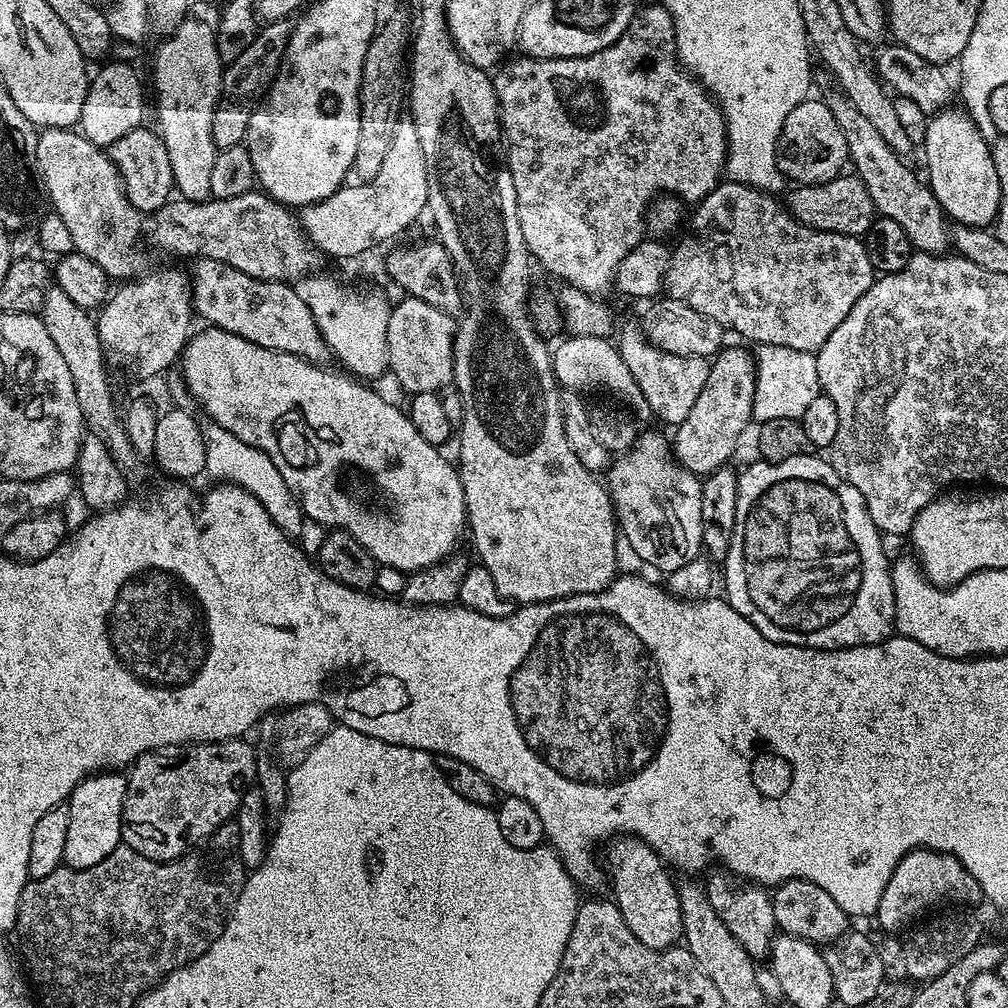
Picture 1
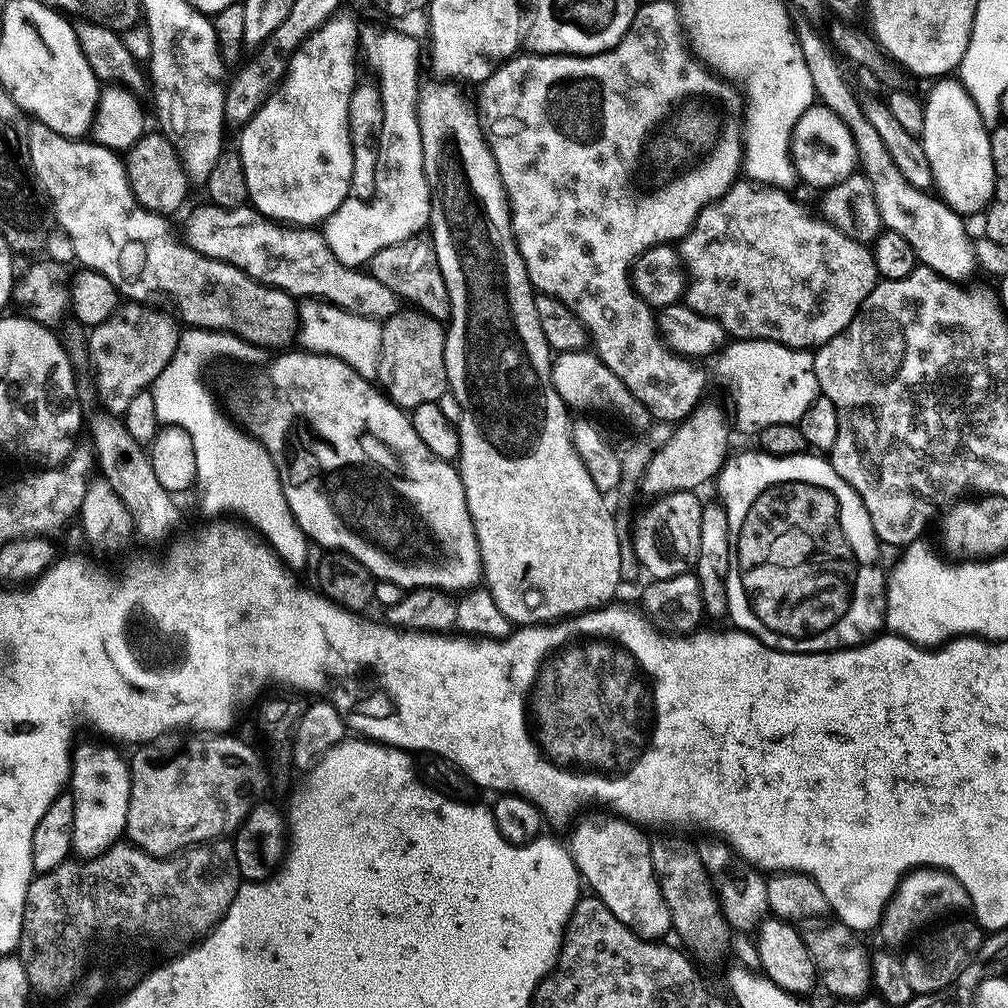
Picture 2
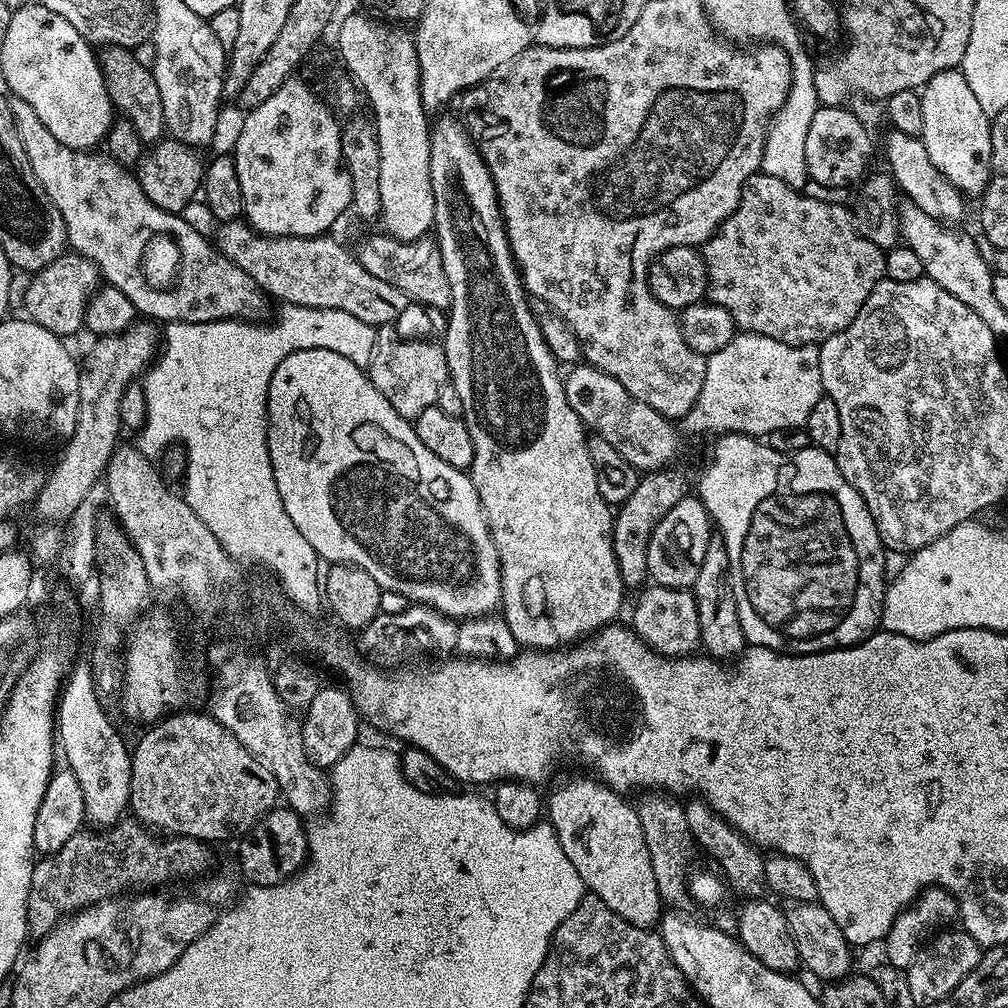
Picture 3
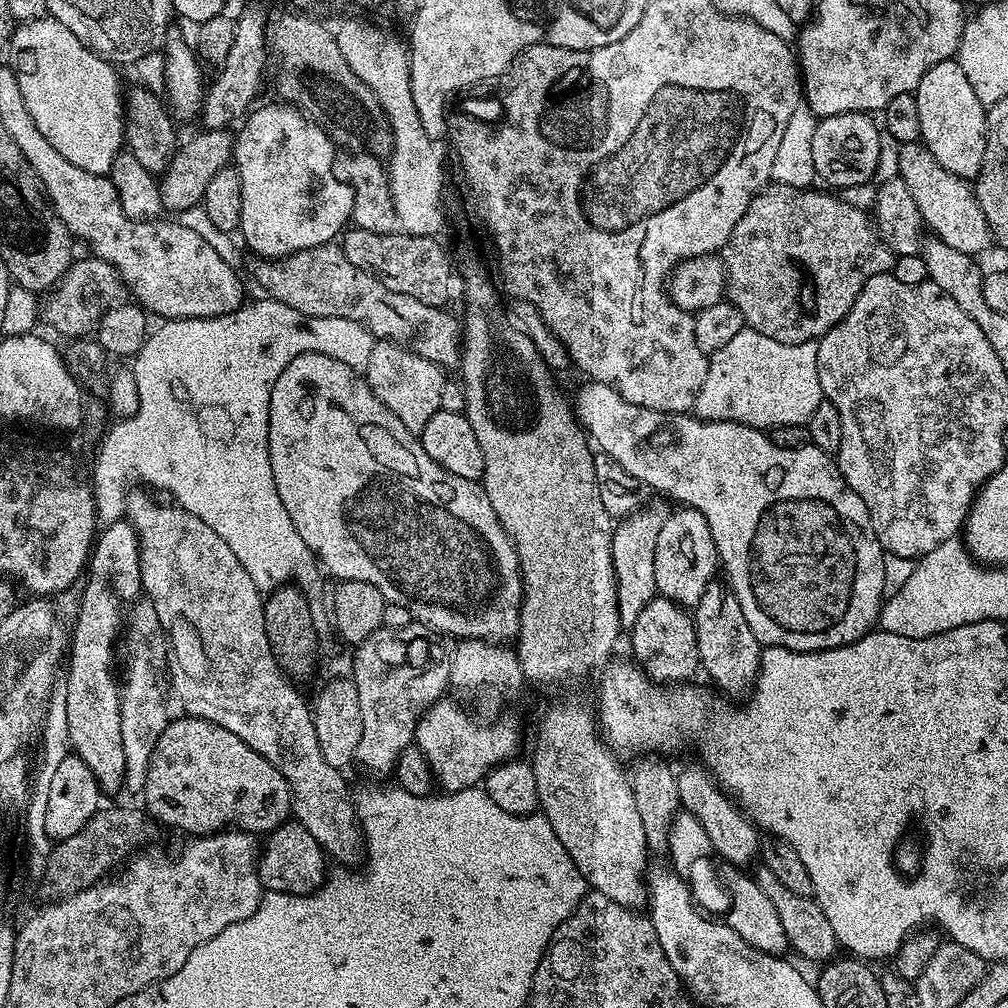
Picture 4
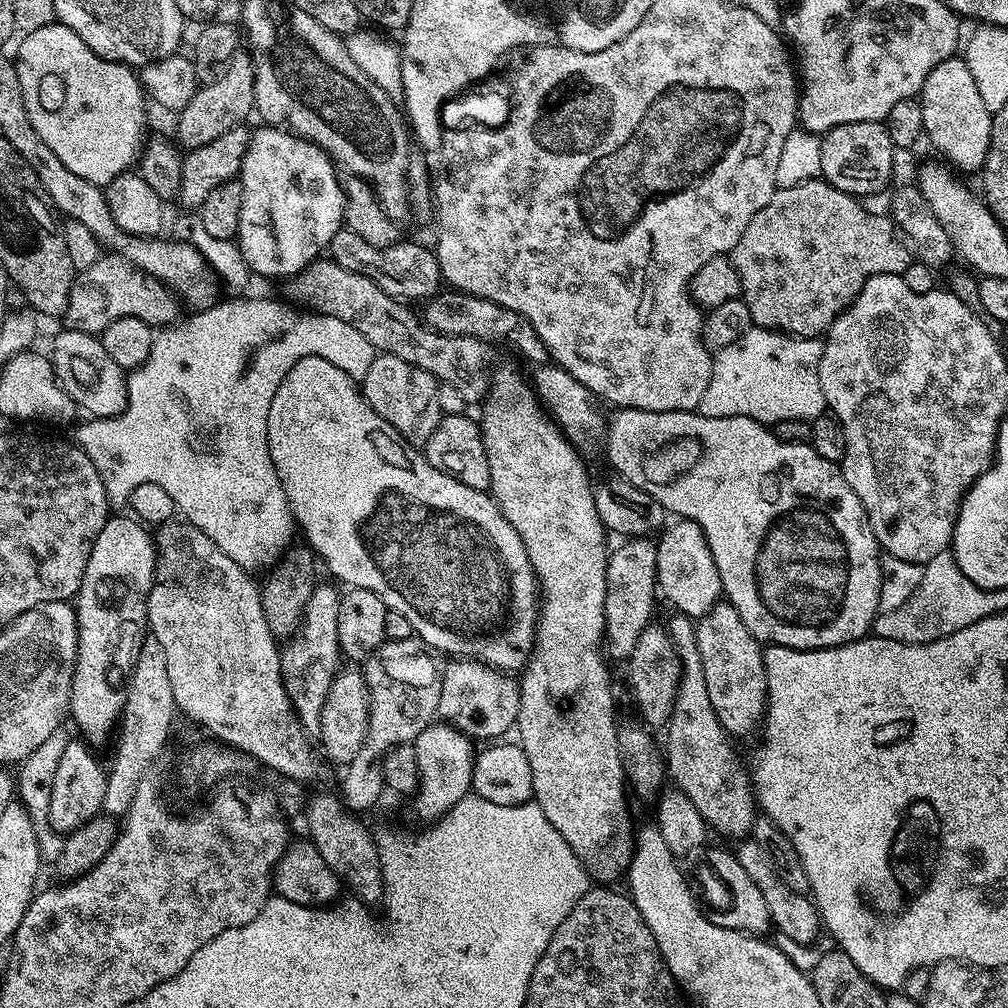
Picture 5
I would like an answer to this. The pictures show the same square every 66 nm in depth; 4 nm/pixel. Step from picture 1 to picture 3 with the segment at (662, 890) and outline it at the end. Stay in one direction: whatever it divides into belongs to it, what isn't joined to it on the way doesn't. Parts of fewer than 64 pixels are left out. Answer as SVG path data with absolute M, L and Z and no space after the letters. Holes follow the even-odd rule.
M568 780L560 784L546 796L546 820L551 824L555 838L566 850L566 858L570 858L574 870L582 878L585 889L591 895L602 898L618 918L626 918L639 928L652 928L662 915L662 901L658 894L658 886L654 878L654 870L650 862L650 850L646 850L646 834L642 834L642 822L638 818L635 807L627 804L621 793L609 788L603 780Z

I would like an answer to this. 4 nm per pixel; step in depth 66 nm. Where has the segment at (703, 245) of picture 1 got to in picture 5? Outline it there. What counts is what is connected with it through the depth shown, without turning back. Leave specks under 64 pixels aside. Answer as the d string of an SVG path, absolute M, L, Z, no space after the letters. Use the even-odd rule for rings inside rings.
M823 178L807 180L798 186L790 186L789 188L777 187L776 193L770 198L770 202L750 222L750 226L744 231L742 238L738 238L738 242L732 247L730 253L732 265L738 270L742 298L750 310L750 318L755 327L769 328L771 332L784 332L788 336L823 337L827 333L829 326L852 303L852 299L862 290L862 286L871 276L877 274L894 274L898 276L907 270L909 264L913 263L914 260L913 249L901 239L895 223L887 215L884 215L885 217L875 216L864 204L867 203L861 202L857 197L846 194L842 190L838 190Z

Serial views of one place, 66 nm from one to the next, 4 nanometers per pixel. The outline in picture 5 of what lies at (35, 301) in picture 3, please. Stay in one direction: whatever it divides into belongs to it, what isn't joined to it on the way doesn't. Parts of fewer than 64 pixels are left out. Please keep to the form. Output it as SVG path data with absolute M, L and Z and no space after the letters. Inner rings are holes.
M104 254L73 279L62 320L73 332L99 334L110 326L110 322L118 322L122 318L138 318L153 326L172 326L177 323L176 315L180 308L182 304L176 293L165 284L134 267L125 256Z

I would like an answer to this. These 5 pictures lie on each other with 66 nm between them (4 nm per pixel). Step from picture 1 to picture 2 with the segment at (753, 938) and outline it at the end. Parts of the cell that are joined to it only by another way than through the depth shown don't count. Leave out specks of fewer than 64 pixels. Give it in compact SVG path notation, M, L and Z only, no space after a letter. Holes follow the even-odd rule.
M704 838L708 840L699 841L698 851L704 867L708 869L708 875L712 881L712 887L716 893L716 899L720 902L720 908L728 920L730 928L737 932L755 933L760 926L760 921L769 915L768 899L766 898L766 886L768 885L765 873L747 862L737 854L729 844L725 844L719 838Z

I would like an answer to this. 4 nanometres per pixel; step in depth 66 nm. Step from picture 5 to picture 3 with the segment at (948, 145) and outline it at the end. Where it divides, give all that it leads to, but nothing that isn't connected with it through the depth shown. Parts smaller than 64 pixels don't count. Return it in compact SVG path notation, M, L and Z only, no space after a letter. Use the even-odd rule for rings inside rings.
M951 68L934 74L919 93L922 104L922 130L920 136L930 154L930 162L938 166L938 174L950 182L965 197L976 198L983 193L990 176L990 134L992 125L986 110L978 102L970 82L963 71Z

